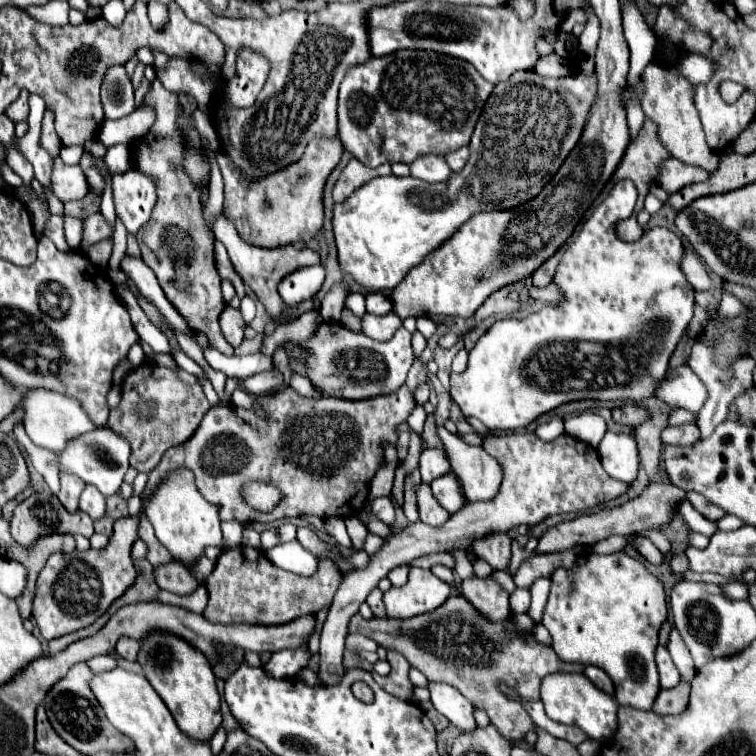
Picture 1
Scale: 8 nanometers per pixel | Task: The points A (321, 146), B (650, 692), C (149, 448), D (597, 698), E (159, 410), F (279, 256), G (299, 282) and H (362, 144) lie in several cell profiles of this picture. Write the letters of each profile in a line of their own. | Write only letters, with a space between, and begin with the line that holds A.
A
B
C E
D
F
G
H

